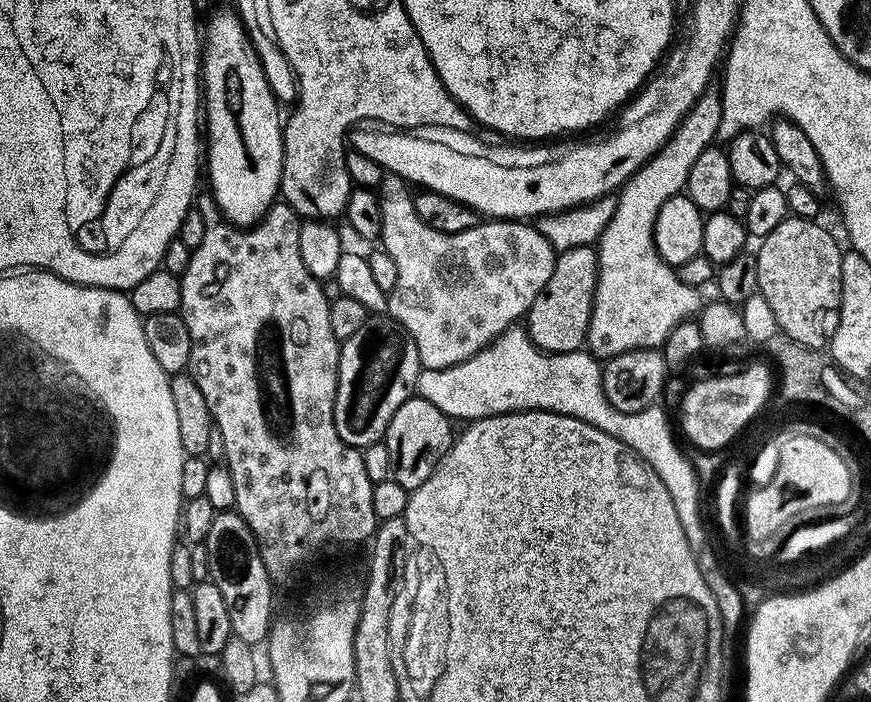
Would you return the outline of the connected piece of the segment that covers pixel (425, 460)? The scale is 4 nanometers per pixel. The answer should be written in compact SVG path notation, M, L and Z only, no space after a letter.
M409 396L394 414L384 434L383 444L390 450L390 466L392 467L391 479L398 482L398 486L414 489L422 486L430 474L440 465L440 459L452 447L454 437L450 432L449 417L434 402L426 402L419 396Z

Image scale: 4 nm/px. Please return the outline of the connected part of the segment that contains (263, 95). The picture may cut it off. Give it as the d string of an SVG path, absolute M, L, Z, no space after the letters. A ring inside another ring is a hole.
M232 10L214 13L202 28L202 112L208 115L206 176L208 172L216 207L237 226L257 224L277 203L284 161L280 109L243 20Z

